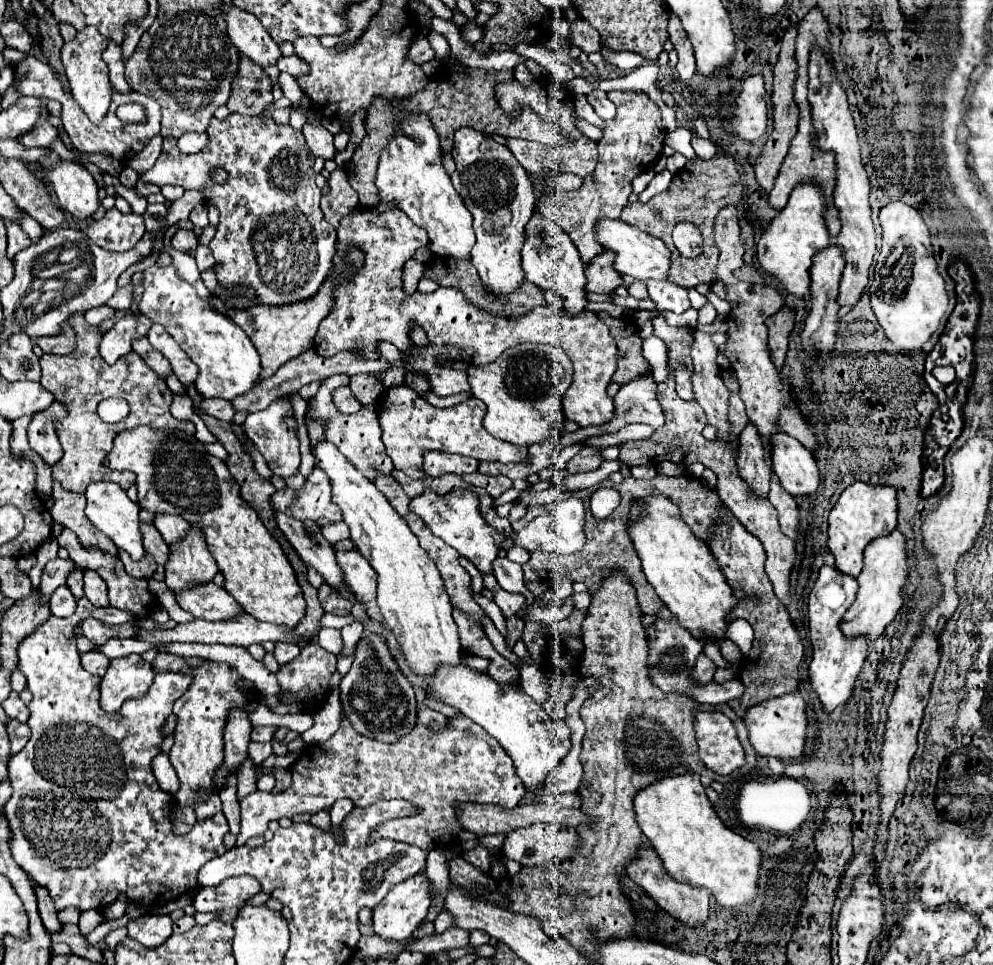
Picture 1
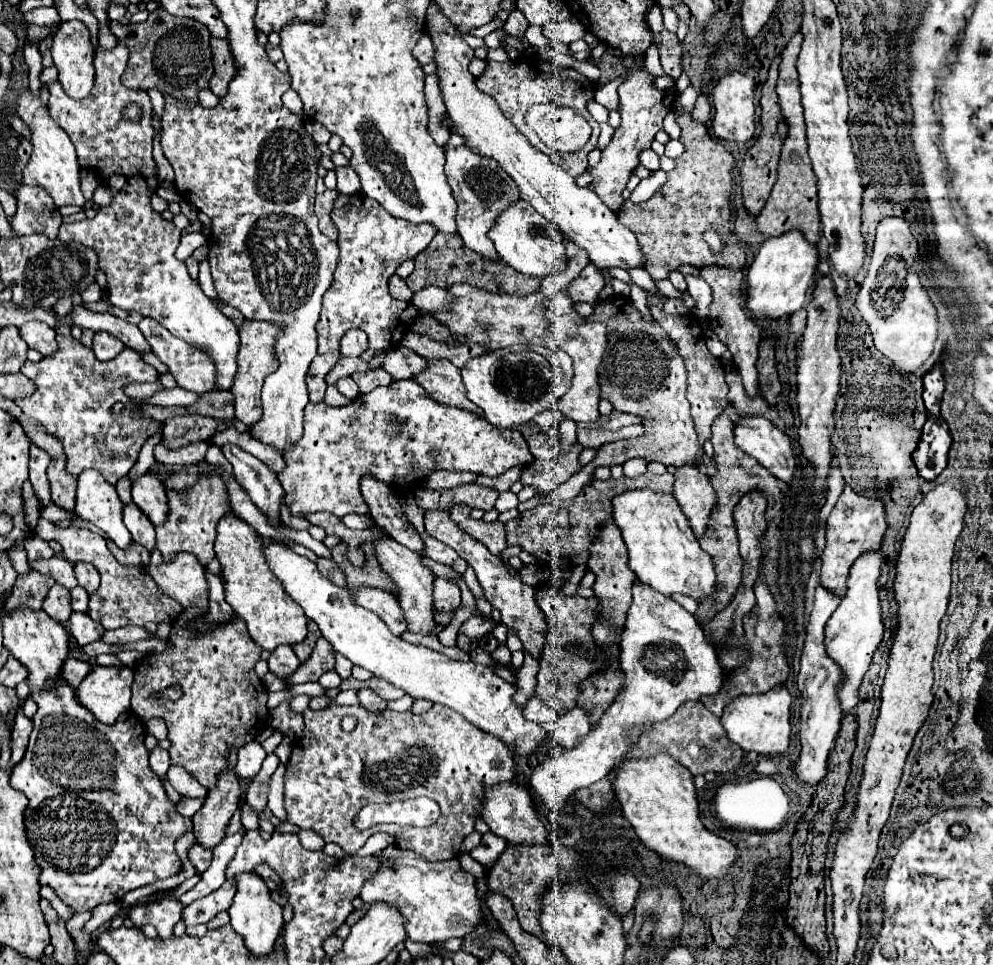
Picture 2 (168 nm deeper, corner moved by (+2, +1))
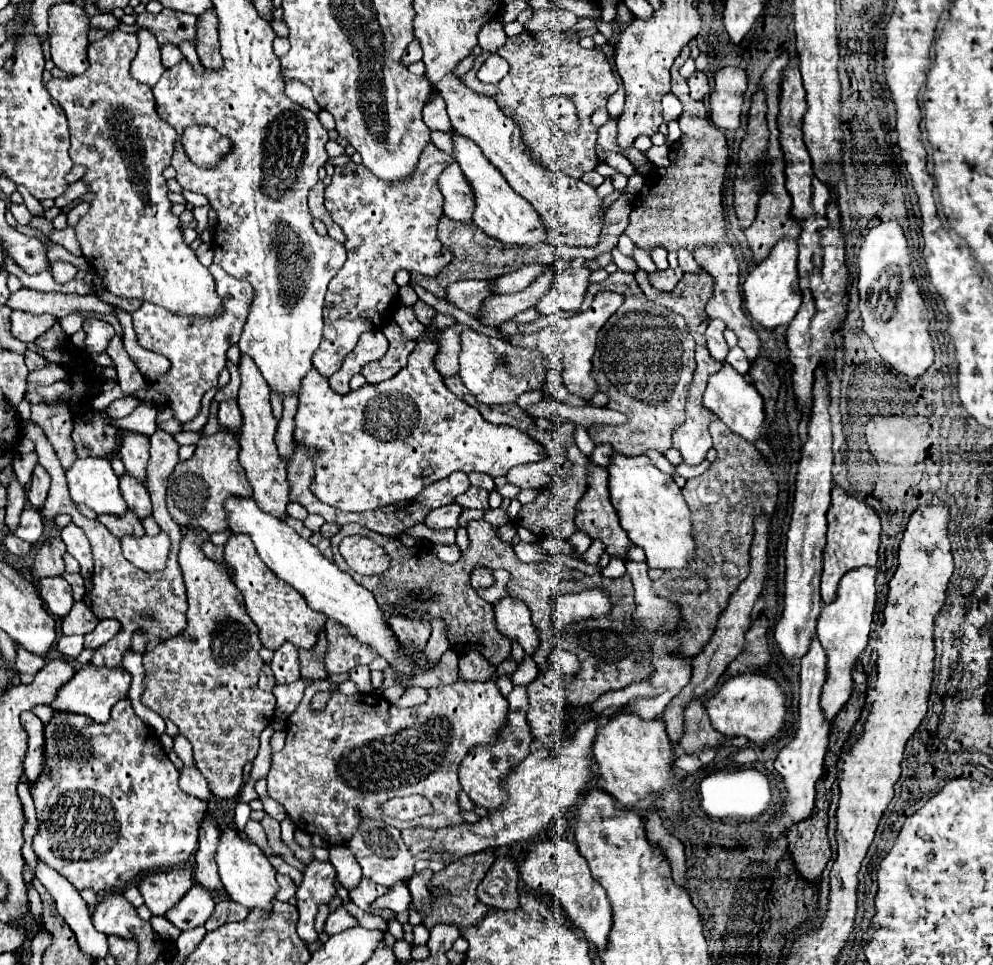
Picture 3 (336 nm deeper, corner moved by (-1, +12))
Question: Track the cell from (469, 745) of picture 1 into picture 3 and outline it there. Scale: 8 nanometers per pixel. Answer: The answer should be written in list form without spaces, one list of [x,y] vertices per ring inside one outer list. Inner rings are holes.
[[[490,678],[488,682],[458,680],[448,686],[430,688],[428,700],[416,708],[398,708],[378,694],[344,696],[334,692],[326,708],[314,712],[310,708],[312,696],[328,690],[332,690],[328,680],[316,680],[306,688],[302,702],[288,718],[284,750],[272,754],[268,792],[278,804],[286,808],[288,816],[298,828],[302,828],[308,834],[320,834],[328,844],[346,844],[354,836],[364,818],[384,820],[386,824],[396,826],[400,830],[404,828],[438,830],[464,824],[462,808],[458,804],[458,796],[462,792],[462,786],[458,782],[460,762],[476,746],[492,746],[498,740],[502,728],[506,726],[508,702],[498,692],[494,678]],[[410,794],[424,794],[426,798],[430,798],[434,802],[434,816],[402,822],[382,816],[382,812],[378,810],[380,802],[390,800],[394,796]]]

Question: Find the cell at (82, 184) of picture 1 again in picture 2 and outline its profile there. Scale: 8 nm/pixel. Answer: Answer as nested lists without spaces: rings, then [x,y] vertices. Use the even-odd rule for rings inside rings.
[[[23,87],[17,99],[17,113],[31,129],[31,145],[33,145],[29,163],[23,169],[23,183],[45,189],[57,207],[83,205],[85,199],[79,187],[79,163],[77,163],[73,143],[67,137],[67,133],[53,121],[47,105],[43,105],[41,99],[31,93],[29,87]]]

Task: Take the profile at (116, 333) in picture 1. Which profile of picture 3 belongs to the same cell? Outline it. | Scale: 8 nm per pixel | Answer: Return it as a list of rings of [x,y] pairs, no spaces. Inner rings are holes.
[[[94,316],[86,318],[82,328],[88,334],[86,336],[86,350],[90,354],[102,354],[108,348],[108,342],[116,336],[114,328],[108,322],[104,322],[100,318],[94,318]]]

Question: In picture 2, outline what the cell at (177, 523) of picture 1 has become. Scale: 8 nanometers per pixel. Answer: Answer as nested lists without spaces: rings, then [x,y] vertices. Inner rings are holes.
[[[145,473],[137,477],[131,485],[131,493],[133,493],[133,501],[151,519],[151,523],[155,527],[163,525],[167,517],[167,497],[165,497],[163,485],[159,483],[157,475]]]

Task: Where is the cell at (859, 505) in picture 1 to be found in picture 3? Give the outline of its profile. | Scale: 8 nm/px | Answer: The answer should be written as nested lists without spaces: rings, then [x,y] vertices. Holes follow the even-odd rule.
[[[834,486],[832,506],[828,510],[828,542],[824,548],[824,572],[822,572],[822,600],[832,602],[836,598],[840,578],[860,566],[876,566],[880,546],[880,516],[866,502],[856,500],[844,488]]]

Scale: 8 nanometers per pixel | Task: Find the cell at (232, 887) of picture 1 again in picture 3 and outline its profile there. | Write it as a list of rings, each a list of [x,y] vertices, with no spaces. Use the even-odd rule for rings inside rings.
[[[194,884],[192,890],[186,892],[186,896],[178,902],[178,906],[174,906],[170,914],[166,914],[166,918],[184,932],[188,928],[204,924],[214,912],[214,904],[216,902],[212,892],[202,888],[200,884]]]

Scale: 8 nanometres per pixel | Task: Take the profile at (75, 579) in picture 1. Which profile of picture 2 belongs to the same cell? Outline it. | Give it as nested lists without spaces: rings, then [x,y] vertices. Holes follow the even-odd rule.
[[[53,555],[51,559],[35,559],[35,561],[27,561],[27,563],[33,571],[51,575],[59,585],[63,585],[67,589],[77,587],[77,577],[73,573],[73,565],[67,559],[63,559],[61,555]]]

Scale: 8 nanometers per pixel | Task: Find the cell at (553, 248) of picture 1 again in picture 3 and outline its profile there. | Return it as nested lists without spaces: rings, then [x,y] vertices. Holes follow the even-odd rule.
[[[454,134],[454,160],[462,166],[462,172],[466,172],[468,182],[472,182],[474,196],[476,196],[474,224],[480,230],[484,230],[488,236],[492,236],[504,244],[512,244],[512,246],[546,244],[548,230],[546,230],[540,214],[534,210],[534,206],[530,206],[530,202],[526,202],[526,198],[522,198],[520,194],[516,194],[510,188],[510,184],[506,182],[502,172],[486,160],[486,156],[480,152],[480,148],[474,142],[470,142],[466,138],[458,138]]]

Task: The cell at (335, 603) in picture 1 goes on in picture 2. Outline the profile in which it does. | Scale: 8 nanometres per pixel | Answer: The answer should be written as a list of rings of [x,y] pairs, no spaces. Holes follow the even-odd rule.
[[[319,557],[317,559],[317,569],[321,571],[323,577],[327,577],[329,581],[333,581],[335,585],[339,587],[345,587],[345,577],[343,577],[343,571],[331,561],[331,559],[325,559],[325,557]]]

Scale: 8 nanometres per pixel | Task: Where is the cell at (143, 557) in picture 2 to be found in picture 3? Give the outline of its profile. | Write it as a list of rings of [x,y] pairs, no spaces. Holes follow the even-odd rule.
[[[126,512],[126,516],[122,518],[114,518],[114,516],[98,516],[98,520],[118,538],[122,540],[124,536],[136,536],[136,538],[142,538],[146,532],[144,532],[144,526],[142,522],[136,518],[136,514],[130,514]]]

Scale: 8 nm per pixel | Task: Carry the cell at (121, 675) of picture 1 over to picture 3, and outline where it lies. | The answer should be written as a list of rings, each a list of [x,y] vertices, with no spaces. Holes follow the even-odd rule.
[[[84,664],[70,682],[62,686],[54,702],[50,704],[54,710],[64,710],[64,712],[76,712],[76,714],[86,714],[96,722],[106,722],[110,718],[110,712],[116,702],[128,698],[128,690],[132,684],[132,674],[128,674],[124,668],[108,668],[108,666],[92,666]]]

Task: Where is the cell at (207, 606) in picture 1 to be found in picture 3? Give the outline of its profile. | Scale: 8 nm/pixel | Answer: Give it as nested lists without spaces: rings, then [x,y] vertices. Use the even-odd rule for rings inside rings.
[[[166,532],[158,536],[140,538],[124,538],[122,540],[124,556],[144,572],[164,570],[170,556],[170,536]]]

